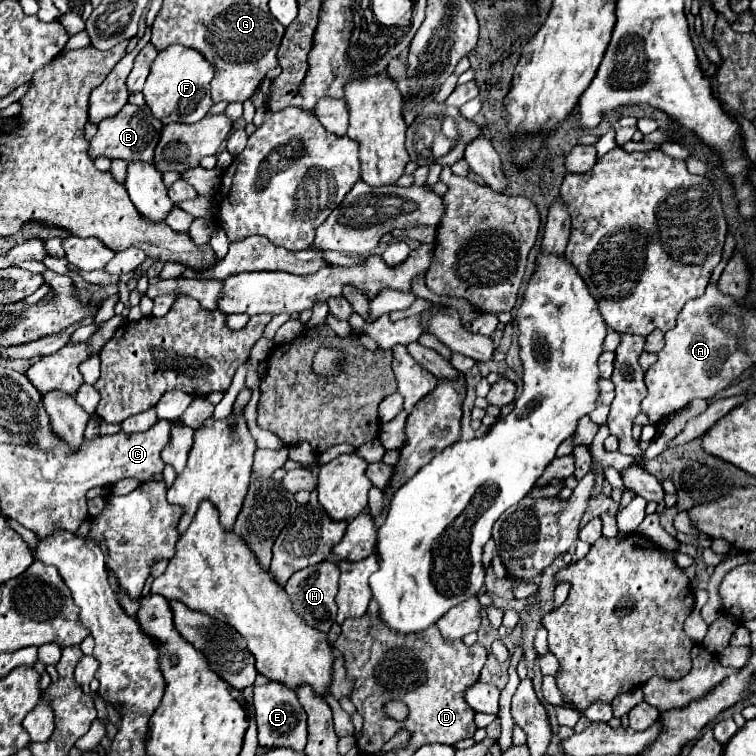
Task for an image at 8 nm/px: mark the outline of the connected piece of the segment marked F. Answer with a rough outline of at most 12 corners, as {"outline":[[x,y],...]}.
{"outline":[[193,48],[157,54],[143,86],[163,124],[211,108],[211,64]]}

